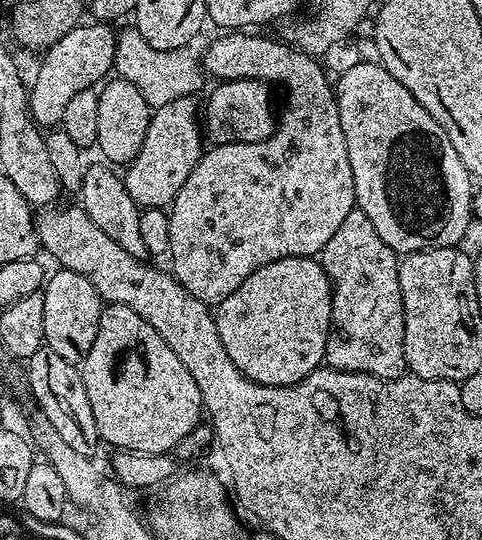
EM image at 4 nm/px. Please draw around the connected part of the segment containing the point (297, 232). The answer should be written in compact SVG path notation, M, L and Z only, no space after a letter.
M245 29L218 34L221 36L206 49L205 59L203 55L203 67L217 81L264 79L270 85L293 87L285 95L285 112L280 112L273 135L258 143L210 146L167 208L171 221L171 245L167 256L168 262L173 262L171 273L191 297L199 297L199 301L210 305L224 301L255 273L255 269L263 269L263 265L271 265L271 261L283 257L320 256L347 213L357 205L351 161L347 161L347 141L343 137L343 125L339 125L334 84L314 56L301 51L292 42L280 43L261 34L265 33L250 33Z

